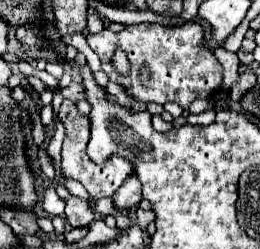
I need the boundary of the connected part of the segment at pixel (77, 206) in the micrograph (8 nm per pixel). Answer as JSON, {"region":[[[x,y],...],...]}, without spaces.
{"region":[[[72,196],[70,200],[66,200],[66,222],[72,228],[88,226],[94,219],[95,214],[90,210],[90,206],[88,206],[86,200],[82,200],[78,196]]]}

